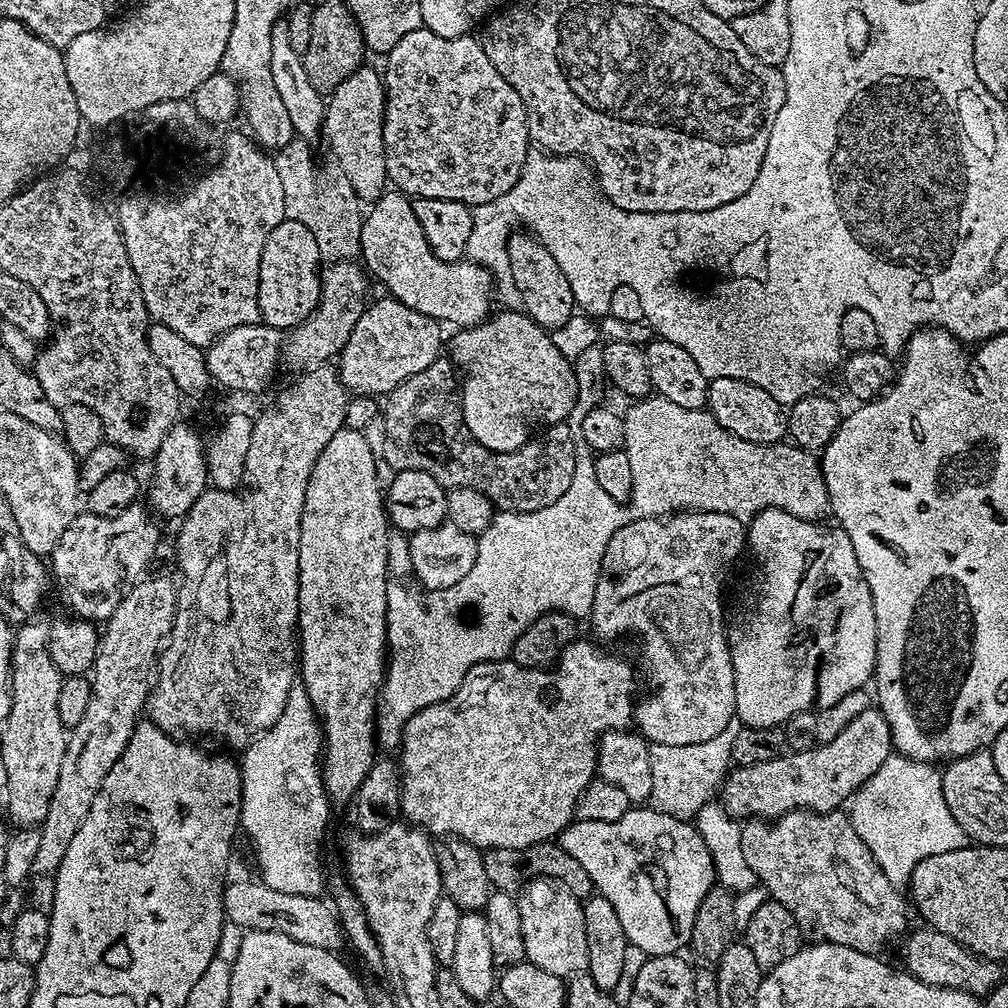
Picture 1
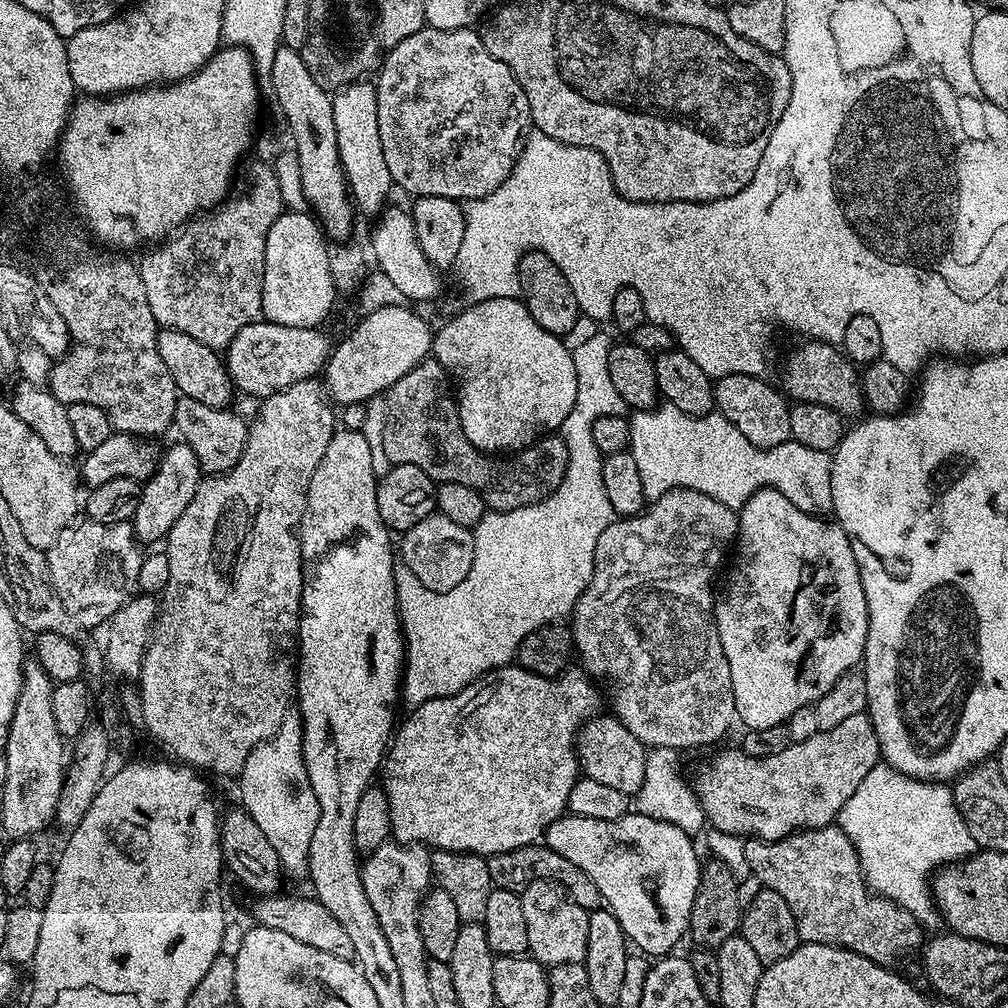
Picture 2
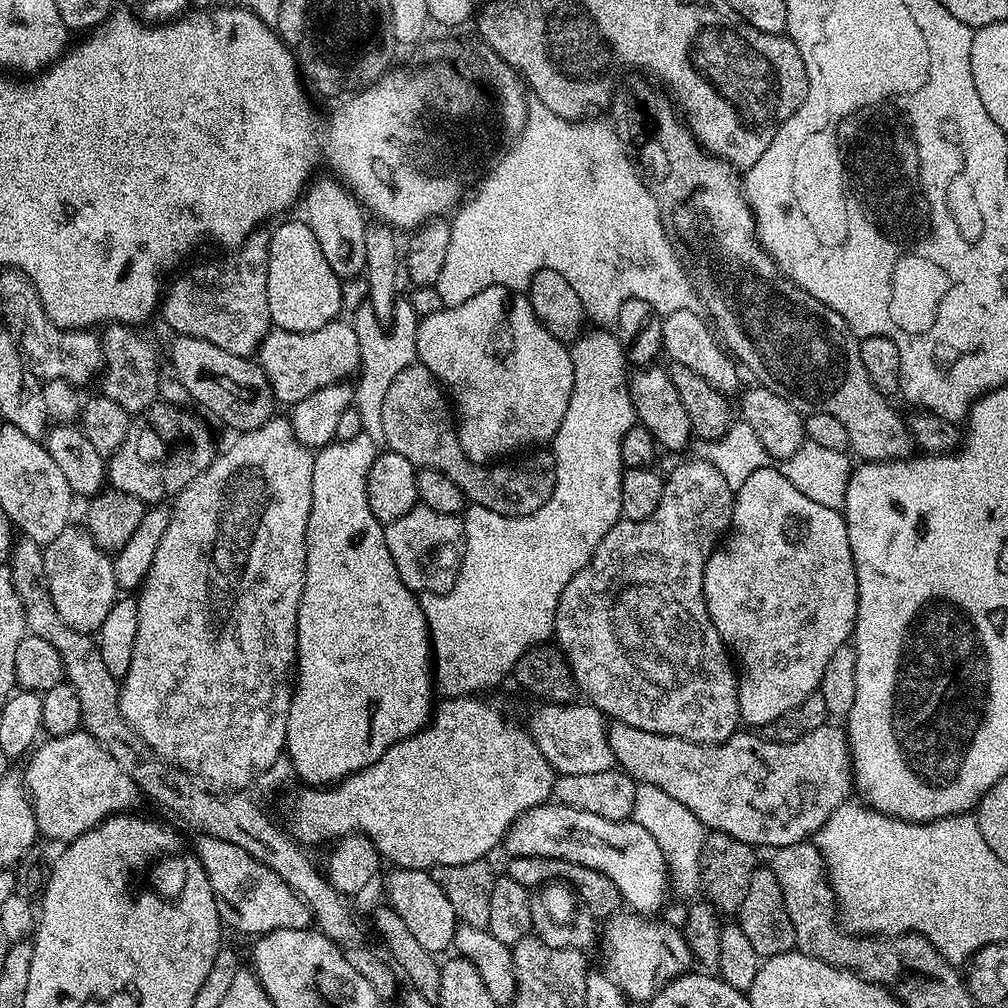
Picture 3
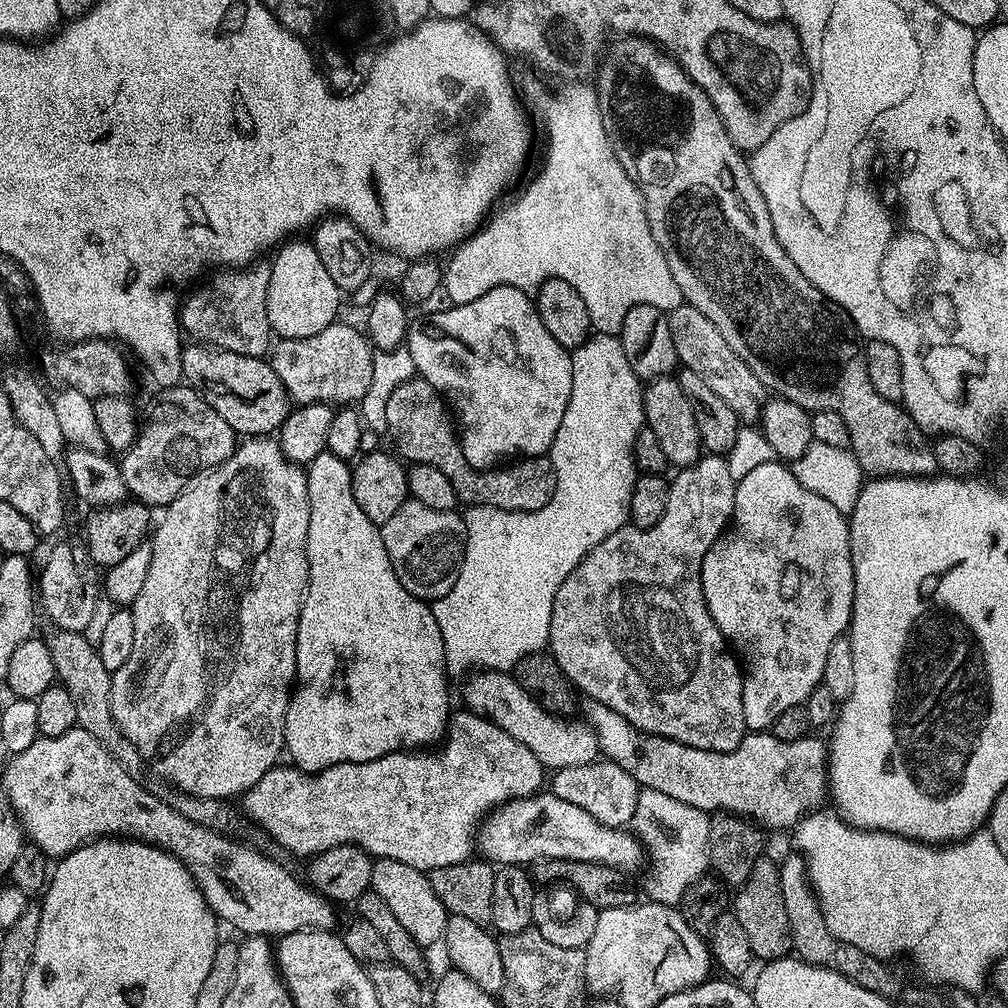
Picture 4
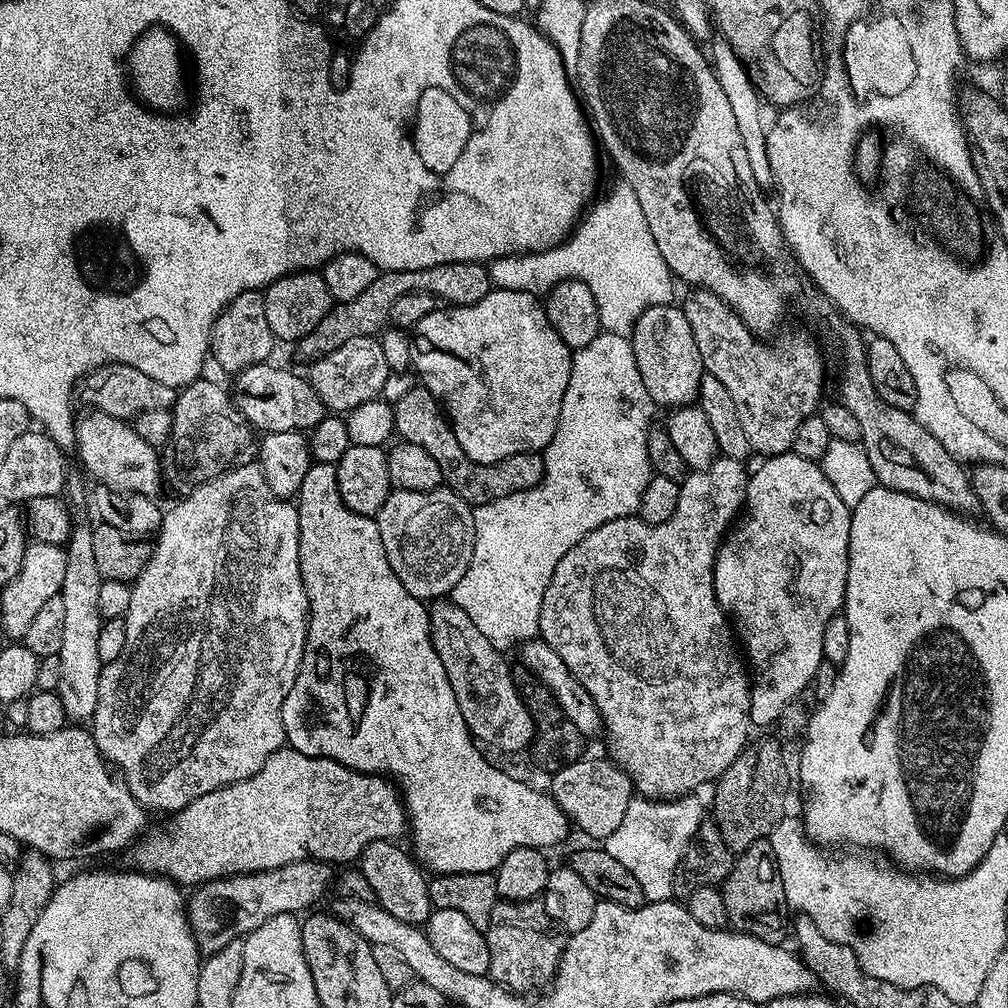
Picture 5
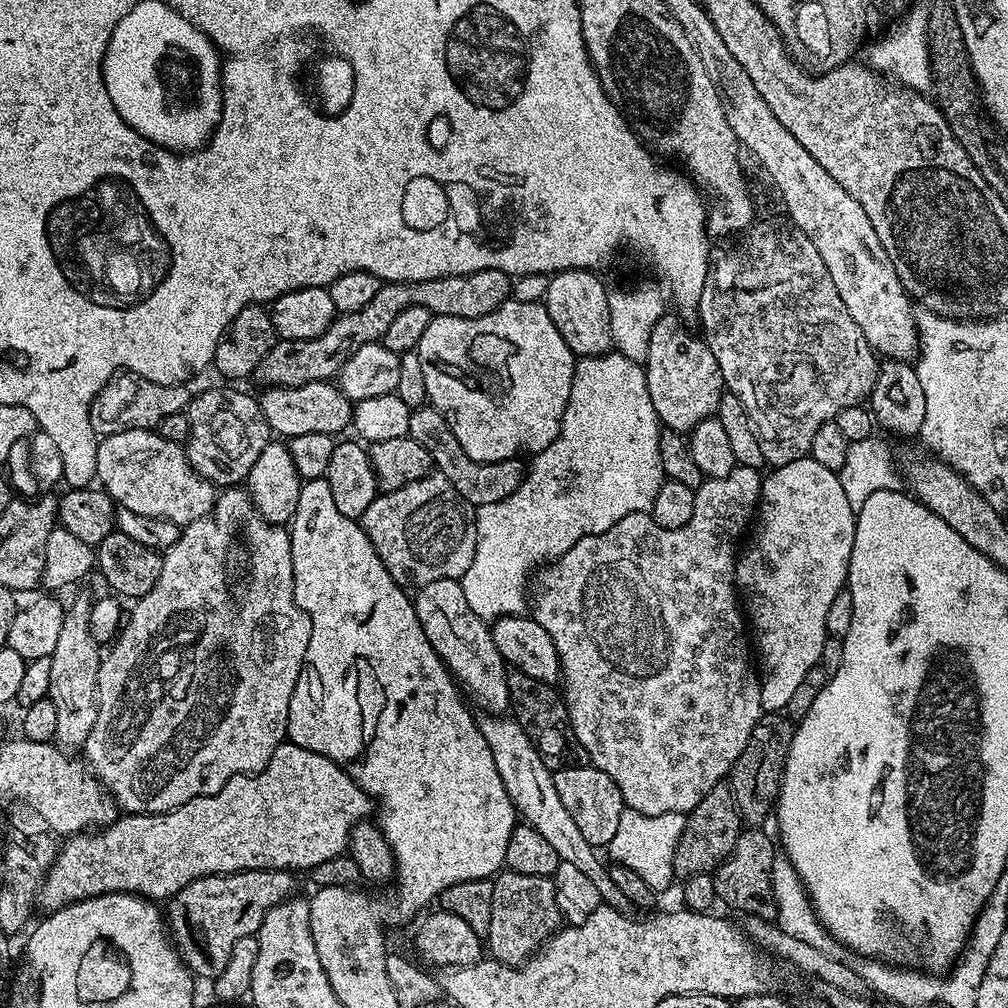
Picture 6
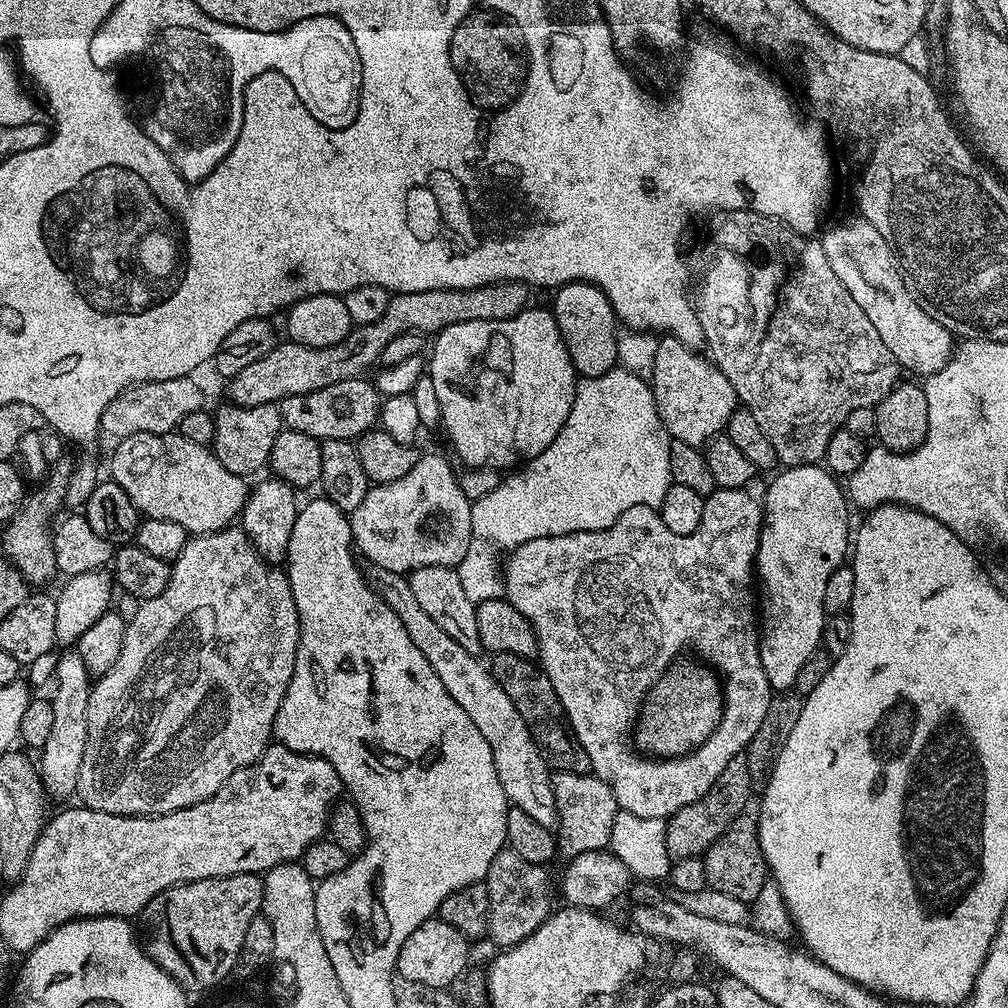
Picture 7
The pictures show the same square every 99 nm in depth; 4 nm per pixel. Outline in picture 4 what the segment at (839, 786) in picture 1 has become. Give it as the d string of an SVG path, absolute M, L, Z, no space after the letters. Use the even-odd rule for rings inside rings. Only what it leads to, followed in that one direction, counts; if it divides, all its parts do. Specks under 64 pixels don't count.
M581 699L578 712L596 736L600 752L622 766L641 789L662 790L662 794L670 794L703 812L716 814L725 810L755 818L765 829L791 829L826 800L826 744L815 740L815 735L786 742L768 730L752 732L734 750L711 752L641 732L626 722L618 710L610 710L610 706L597 700Z

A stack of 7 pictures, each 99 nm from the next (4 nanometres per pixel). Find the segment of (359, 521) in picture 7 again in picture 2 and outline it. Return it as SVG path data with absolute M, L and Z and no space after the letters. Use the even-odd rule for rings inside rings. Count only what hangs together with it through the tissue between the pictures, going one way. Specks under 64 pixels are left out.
M433 514L422 518L422 522L418 522L413 528L409 528L403 533L401 542L398 544L398 556L406 567L412 571L412 576L424 588L429 588L429 593L439 594L441 592L449 592L454 590L454 586L458 586L466 578L466 574L470 574L470 566L474 562L474 538L472 537L472 529L458 526L458 522L450 522L450 518Z

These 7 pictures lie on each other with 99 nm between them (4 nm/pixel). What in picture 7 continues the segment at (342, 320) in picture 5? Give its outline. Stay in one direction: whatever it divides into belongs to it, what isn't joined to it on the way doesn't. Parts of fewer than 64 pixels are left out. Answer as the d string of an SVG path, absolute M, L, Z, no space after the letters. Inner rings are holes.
M504 280L501 284L487 284L477 288L467 288L466 290L422 290L421 292L397 292L391 297L389 306L382 318L369 325L353 327L346 338L343 338L337 345L330 345L329 348L311 348L291 342L277 343L276 347L266 354L266 358L258 358L258 362L253 362L250 366L238 370L227 381L227 399L238 407L260 406L262 403L272 403L279 405L281 400L290 398L294 394L310 394L314 390L326 390L326 386L334 386L334 382L346 382L365 375L364 372L373 363L379 361L382 350L386 350L386 345L398 334L407 332L423 332L425 334L435 334L446 330L446 326L454 326L458 322L490 322L491 320L505 320L514 318L518 313L529 307L528 292L529 285L517 280Z

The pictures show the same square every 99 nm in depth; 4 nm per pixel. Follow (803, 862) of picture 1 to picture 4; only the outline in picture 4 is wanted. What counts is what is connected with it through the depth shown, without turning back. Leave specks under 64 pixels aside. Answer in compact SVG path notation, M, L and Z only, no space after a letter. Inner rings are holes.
M785 862L781 863L780 877L782 878L782 894L786 902L786 918L792 927L792 947L795 955L806 961L807 964L813 964L819 968L829 968L831 972L842 974L858 986L871 988L873 979L870 977L869 963L865 961L867 954L849 944L838 946L825 935L824 924L821 924L820 916L817 916L816 913L816 905L809 899L808 891L802 887L796 867Z

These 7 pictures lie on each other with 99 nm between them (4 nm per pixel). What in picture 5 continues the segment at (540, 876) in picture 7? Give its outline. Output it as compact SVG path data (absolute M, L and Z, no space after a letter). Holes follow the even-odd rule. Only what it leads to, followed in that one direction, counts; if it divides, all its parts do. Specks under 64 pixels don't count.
M494 922L486 933L490 946L488 976L513 994L532 994L535 988L544 990L556 977L566 940L563 935L551 936L536 928L519 928L516 924Z

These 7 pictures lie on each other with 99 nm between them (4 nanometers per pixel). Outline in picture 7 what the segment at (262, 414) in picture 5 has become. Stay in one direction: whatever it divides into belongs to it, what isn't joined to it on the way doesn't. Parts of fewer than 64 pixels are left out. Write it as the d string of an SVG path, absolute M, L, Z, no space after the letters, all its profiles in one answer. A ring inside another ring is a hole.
M357 378L346 382L334 382L326 390L314 390L310 394L294 394L279 403L281 422L287 430L298 430L298 434L310 434L319 440L355 441L357 436L377 427L382 397L375 383L368 378Z

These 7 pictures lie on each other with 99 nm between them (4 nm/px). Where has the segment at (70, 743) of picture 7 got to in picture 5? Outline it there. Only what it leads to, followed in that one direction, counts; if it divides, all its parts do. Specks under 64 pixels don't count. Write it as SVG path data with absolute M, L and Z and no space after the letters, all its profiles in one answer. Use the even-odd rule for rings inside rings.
M80 520L73 523L65 547L66 575L60 587L63 626L56 655L59 666L57 692L69 721L78 724L91 721L97 710L98 682L104 665L103 659L100 660L100 632L104 619L98 610L98 595L103 580L98 574L98 566L95 565L92 529L91 523Z

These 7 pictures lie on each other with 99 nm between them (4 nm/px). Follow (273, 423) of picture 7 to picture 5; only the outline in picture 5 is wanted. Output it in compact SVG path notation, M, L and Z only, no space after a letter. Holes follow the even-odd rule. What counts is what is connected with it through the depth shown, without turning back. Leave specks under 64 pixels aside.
M201 378L181 389L171 408L172 434L160 452L163 473L184 474L188 485L204 484L238 465L251 463L258 444L252 426L236 411L231 395Z

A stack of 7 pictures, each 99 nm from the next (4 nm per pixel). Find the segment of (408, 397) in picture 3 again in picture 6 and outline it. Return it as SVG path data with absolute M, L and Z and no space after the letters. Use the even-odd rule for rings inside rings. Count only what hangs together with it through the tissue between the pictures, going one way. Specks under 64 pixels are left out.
M423 406L411 409L409 414L410 438L418 442L418 446L423 446L426 454L430 454L433 469L439 475L448 479L450 486L462 494L462 498L467 504L479 506L490 502L502 502L502 498L510 498L518 486L522 486L526 464L523 459L503 460L502 462L474 462L462 446L458 446L458 438L454 438L454 430L442 418L442 414L431 406Z

